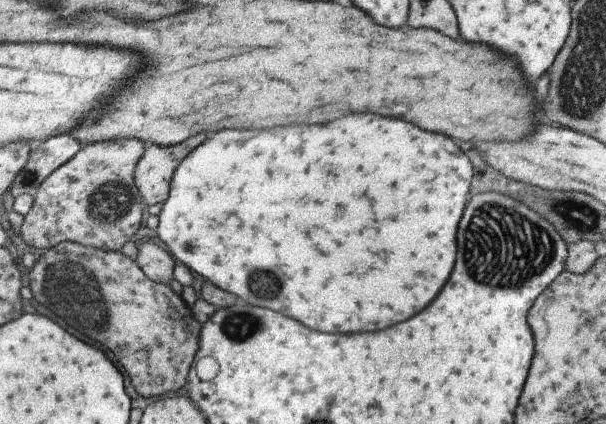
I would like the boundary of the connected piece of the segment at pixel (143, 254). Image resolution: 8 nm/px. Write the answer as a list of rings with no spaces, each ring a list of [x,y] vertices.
[[[152,240],[144,243],[139,250],[137,266],[153,282],[169,285],[174,278],[175,262],[171,255],[159,248]]]

